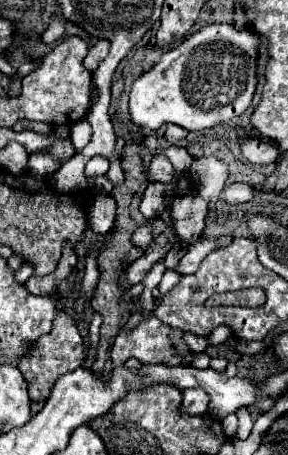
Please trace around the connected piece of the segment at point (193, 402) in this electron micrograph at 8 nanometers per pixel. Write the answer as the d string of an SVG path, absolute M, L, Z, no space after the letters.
M190 388L184 390L184 400L182 400L182 412L186 414L206 414L210 396L206 396L206 392L202 392L202 388Z

